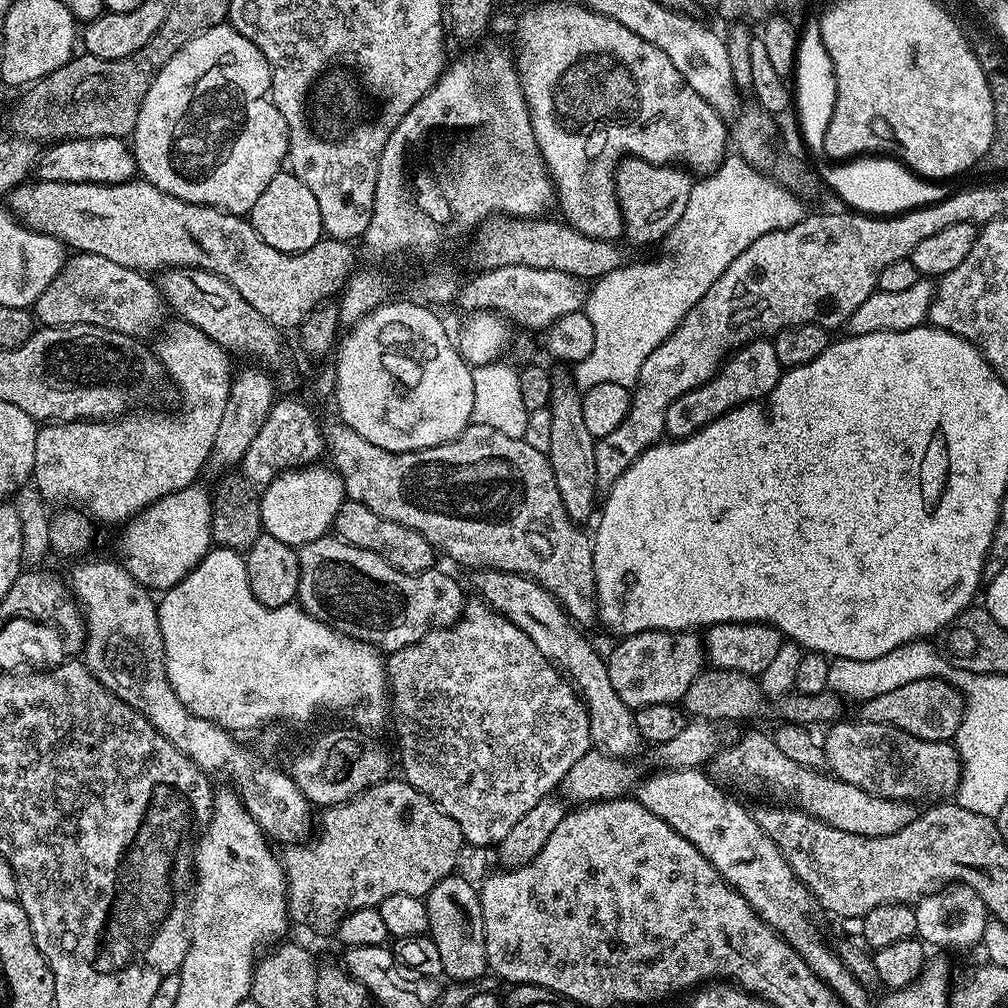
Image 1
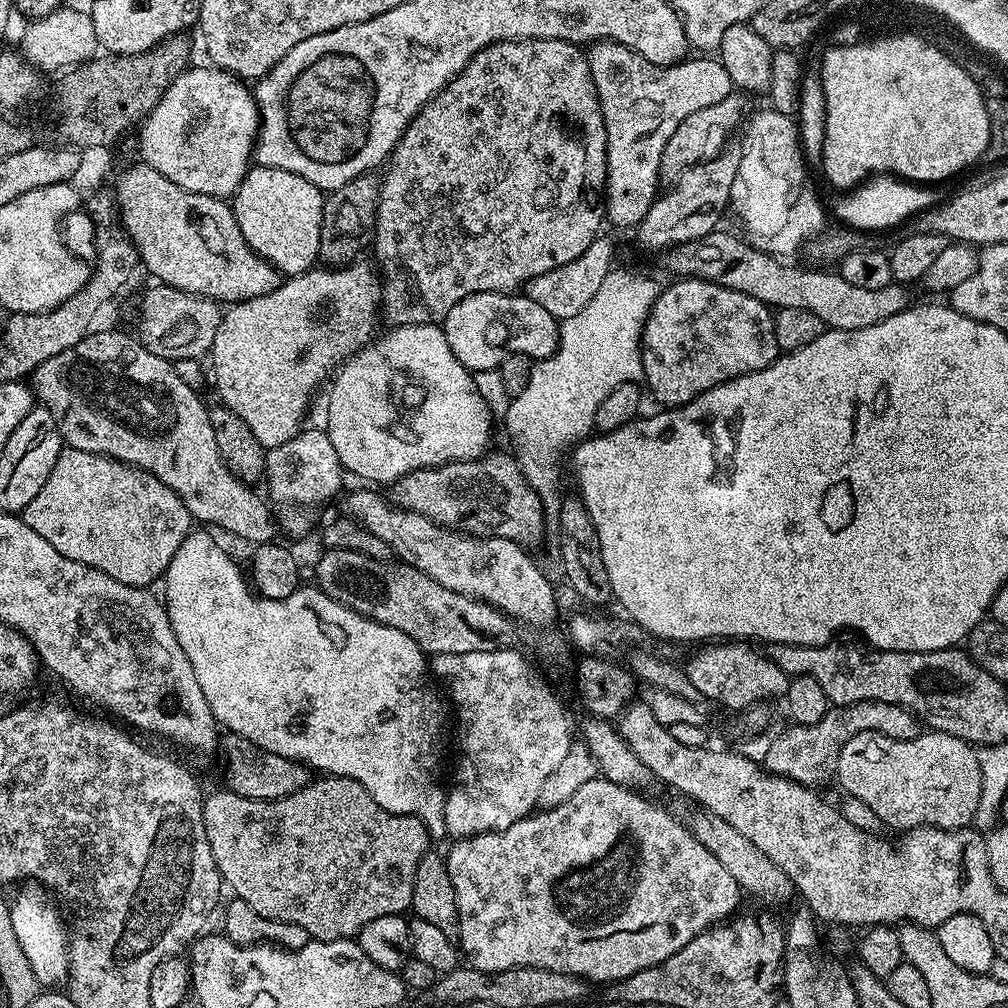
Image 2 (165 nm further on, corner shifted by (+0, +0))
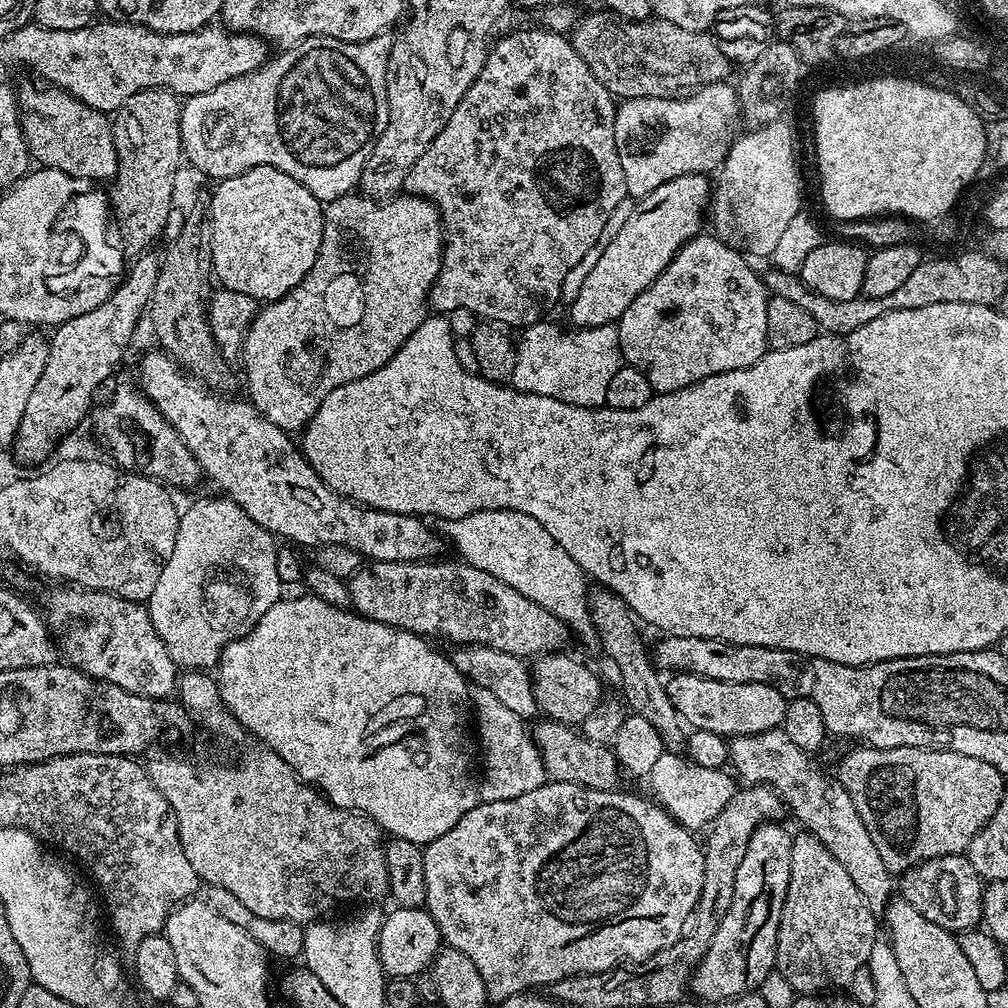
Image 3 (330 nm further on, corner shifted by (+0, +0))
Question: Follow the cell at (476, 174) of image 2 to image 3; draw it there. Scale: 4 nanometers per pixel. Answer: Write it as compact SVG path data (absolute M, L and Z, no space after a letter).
M520 28L509 36L504 36L491 45L486 62L474 78L470 90L458 102L458 110L454 110L452 121L434 138L430 150L414 162L414 170L406 178L404 188L413 196L423 196L435 204L440 212L440 222L444 226L444 253L438 278L428 295L431 307L437 313L447 314L454 310L470 310L478 318L495 322L509 329L523 330L530 324L539 324L555 304L561 303L560 291L562 282L582 258L586 258L590 246L600 243L602 229L610 222L610 214L628 196L626 190L626 174L622 174L622 162L618 158L618 146L614 138L614 118L617 101L611 92L590 74L590 66L582 62L578 50L574 50L571 39L563 32L551 32L549 28Z

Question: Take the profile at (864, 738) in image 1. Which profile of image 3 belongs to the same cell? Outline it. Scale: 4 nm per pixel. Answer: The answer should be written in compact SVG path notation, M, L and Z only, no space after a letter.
M856 746L844 756L838 779L854 802L870 838L882 854L882 862L894 874L903 874L924 860L967 853L978 830L994 818L998 802L1006 791L1006 777L990 762L966 758L966 754L944 752L941 748L870 748Z

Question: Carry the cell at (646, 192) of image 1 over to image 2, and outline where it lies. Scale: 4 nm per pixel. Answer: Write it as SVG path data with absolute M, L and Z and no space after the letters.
M733 94L722 98L722 102L714 102L714 106L702 106L702 110L694 110L694 114L687 116L678 126L678 130L674 130L674 134L670 134L670 142L666 142L660 159L660 180L663 183L666 182L665 185L671 186L686 169L706 162L725 151L727 144L724 143L727 142L728 135L740 123L741 127L749 115L748 100L747 95Z

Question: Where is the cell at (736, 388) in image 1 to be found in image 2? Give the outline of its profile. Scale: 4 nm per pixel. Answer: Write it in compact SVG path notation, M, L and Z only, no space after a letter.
M676 278L673 281L665 292L663 289L657 295L648 320L644 324L644 332L640 335L643 383L646 388L648 384L653 398L660 403L657 405L676 408L679 404L698 398L698 394L722 382L770 366L776 361L777 356L781 355L774 338L773 313L769 305L763 304L758 298L750 298L750 294L730 290L714 282L691 278Z

